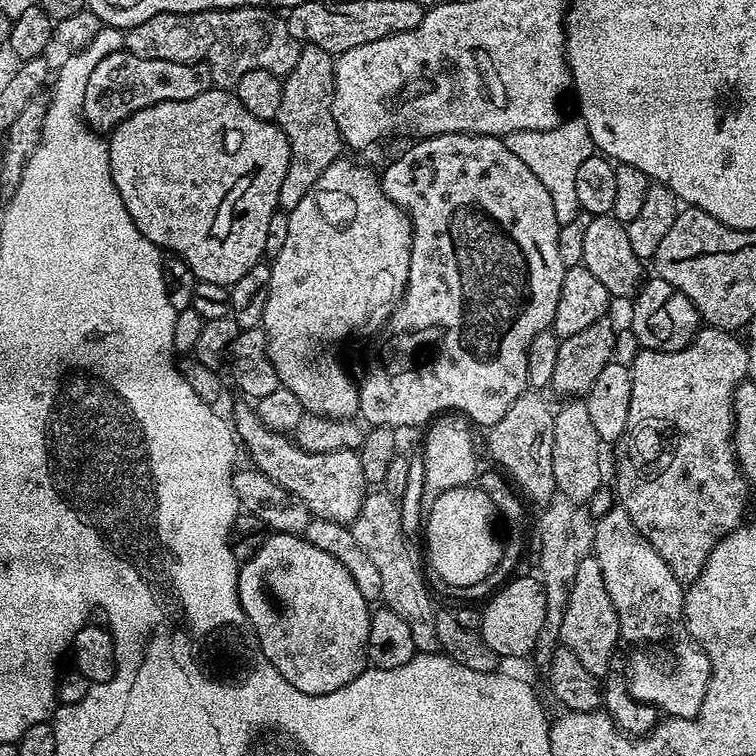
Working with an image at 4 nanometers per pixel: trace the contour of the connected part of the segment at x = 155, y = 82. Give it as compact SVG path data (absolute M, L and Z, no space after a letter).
M113 50L106 54L106 58L91 65L86 82L84 119L93 130L111 130L126 118L130 118L130 114L146 106L194 98L213 86L212 71L208 64L183 64L162 58L138 58L138 54L130 54L126 50Z

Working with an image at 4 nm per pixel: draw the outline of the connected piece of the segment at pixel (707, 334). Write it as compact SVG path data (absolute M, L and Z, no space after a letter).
M704 326L696 333L696 339L682 350L663 352L662 350L641 348L634 359L632 359L630 365L632 370L630 414L626 418L626 430L623 436L615 441L614 444L614 448L616 448L616 484L614 483L614 492L618 497L619 503L629 512L630 518L636 523L638 530L651 543L652 547L658 551L663 560L669 564L670 570L681 582L696 580L702 570L702 566L706 562L706 558L714 550L714 546L718 541L726 533L733 532L735 528L740 527L745 519L744 507L748 504L750 485L744 479L744 473L740 470L740 463L736 461L736 451L732 445L732 428L736 424L736 419L732 416L732 399L738 385L745 383L749 379L748 349L745 341L741 337L739 340L736 336L739 335L723 328Z

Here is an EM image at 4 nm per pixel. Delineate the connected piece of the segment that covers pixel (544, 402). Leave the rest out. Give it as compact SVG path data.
M526 390L517 400L512 403L510 410L498 418L487 429L488 432L488 452L497 460L499 467L506 473L509 481L529 501L533 500L537 506L543 506L557 495L556 483L554 482L554 418L556 413L553 405L548 405L548 400L536 390Z

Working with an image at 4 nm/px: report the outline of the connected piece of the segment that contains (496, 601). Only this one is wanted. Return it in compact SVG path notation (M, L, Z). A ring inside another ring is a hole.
M535 575L519 576L509 579L503 588L493 592L480 614L480 637L501 658L524 656L527 652L529 655L535 649L546 622L546 594L539 579Z

